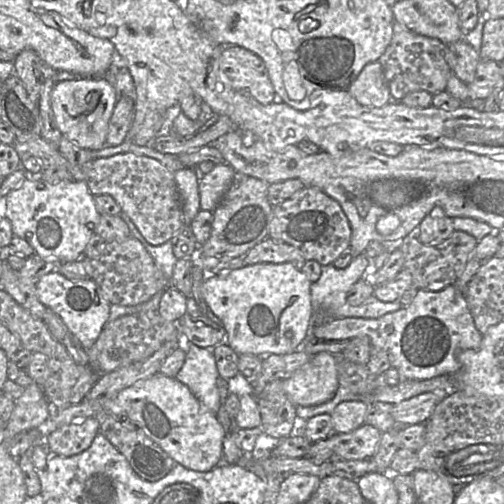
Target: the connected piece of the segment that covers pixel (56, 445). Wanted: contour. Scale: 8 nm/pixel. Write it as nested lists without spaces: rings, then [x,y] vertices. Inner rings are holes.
[[[91,416],[53,430],[46,437],[46,442],[56,455],[74,456],[89,448],[99,432],[99,425],[99,420]]]

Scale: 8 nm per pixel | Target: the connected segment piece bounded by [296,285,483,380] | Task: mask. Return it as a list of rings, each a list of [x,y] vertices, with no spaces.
[[[450,285],[437,292],[417,290],[409,306],[379,318],[346,317],[314,327],[311,317],[306,337],[296,351],[303,351],[311,357],[320,352],[340,354],[353,340],[361,337],[369,338],[373,347],[385,350],[392,368],[406,380],[428,380],[456,374],[461,369],[458,353],[478,349],[483,334],[475,326],[463,292]]]

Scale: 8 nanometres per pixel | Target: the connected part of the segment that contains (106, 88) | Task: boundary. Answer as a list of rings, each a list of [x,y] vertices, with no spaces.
[[[78,77],[58,81],[50,98],[54,119],[62,136],[82,149],[99,150],[106,145],[108,124],[118,94],[105,77]]]

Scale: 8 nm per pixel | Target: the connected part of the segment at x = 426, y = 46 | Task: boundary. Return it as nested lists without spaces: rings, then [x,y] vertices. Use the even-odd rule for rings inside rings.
[[[398,22],[393,25],[393,37],[384,54],[379,58],[392,101],[400,101],[410,92],[427,91],[432,95],[446,90],[451,68],[446,61],[447,45],[435,38],[426,37]]]

